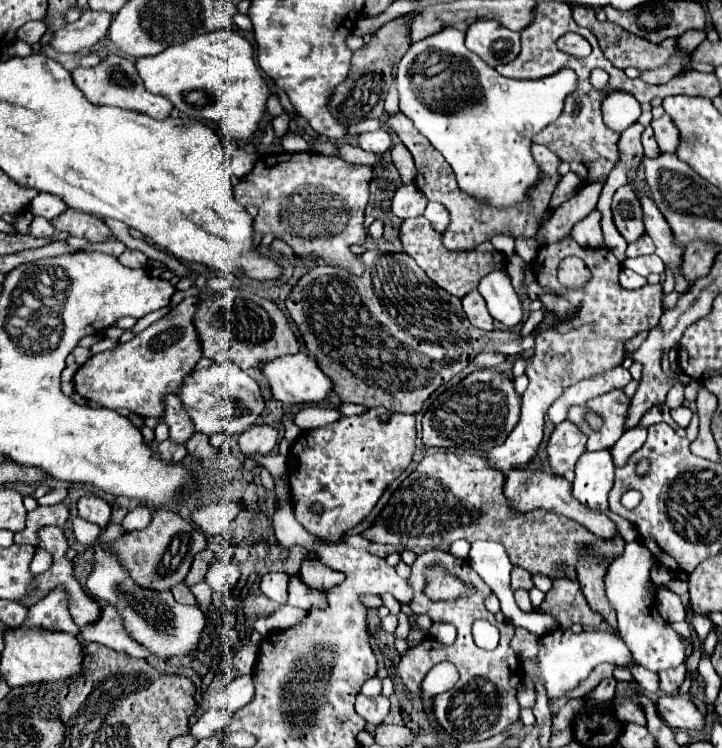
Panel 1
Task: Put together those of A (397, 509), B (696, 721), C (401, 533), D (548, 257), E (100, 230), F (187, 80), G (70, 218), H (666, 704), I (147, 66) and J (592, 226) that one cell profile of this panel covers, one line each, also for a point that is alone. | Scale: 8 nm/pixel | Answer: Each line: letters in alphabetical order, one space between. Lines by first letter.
A C
B H
D
E G
F I
J

